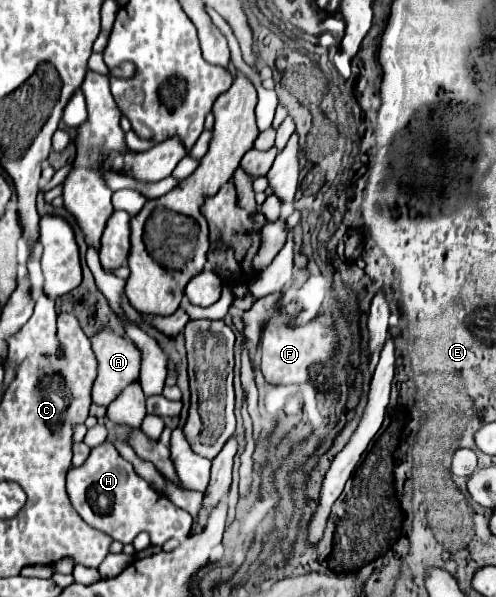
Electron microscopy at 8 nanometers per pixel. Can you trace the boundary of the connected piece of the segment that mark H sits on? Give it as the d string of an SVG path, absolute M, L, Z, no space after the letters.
M110 441L94 447L82 467L72 467L68 471L66 491L74 509L88 525L108 533L124 545L132 543L140 531L150 533L152 545L164 545L170 537L182 541L190 533L190 513L176 507L166 495L158 493L142 477L138 477L134 467L122 459Z

